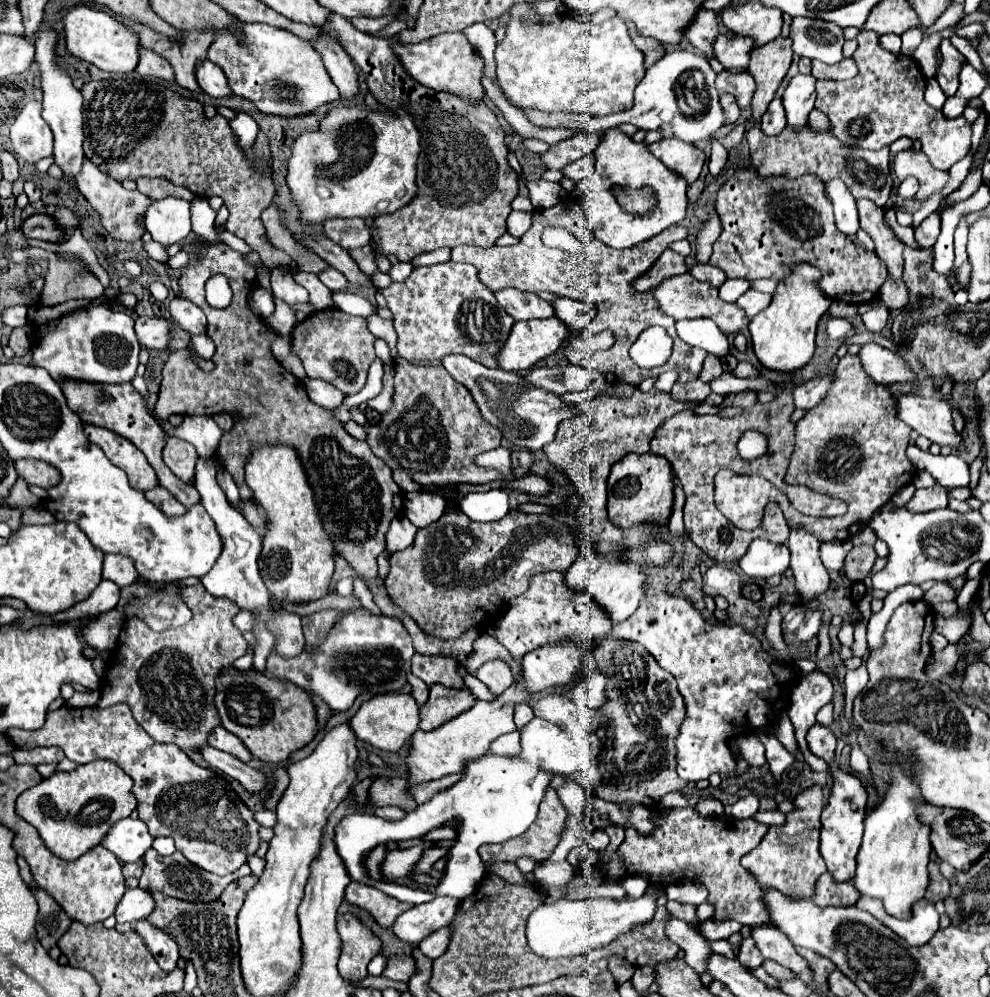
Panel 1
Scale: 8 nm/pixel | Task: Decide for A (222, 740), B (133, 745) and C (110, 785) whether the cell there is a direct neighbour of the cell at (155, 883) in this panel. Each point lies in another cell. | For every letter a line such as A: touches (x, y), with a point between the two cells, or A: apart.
A: apart
B: touches (204, 868)
C: apart

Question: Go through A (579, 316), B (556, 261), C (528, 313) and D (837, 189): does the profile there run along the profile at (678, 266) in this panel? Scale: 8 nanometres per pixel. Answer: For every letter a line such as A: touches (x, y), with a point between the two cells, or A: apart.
A: apart
B: touches (646, 273)
C: apart
D: apart

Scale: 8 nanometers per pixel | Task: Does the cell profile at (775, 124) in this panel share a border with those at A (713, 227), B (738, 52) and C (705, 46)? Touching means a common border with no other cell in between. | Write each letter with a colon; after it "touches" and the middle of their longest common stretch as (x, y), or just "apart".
A: apart
B: apart
C: apart

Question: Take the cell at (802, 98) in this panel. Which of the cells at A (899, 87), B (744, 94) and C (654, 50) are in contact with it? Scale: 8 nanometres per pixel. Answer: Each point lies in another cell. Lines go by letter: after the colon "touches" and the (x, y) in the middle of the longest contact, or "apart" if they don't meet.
A: touches (815, 92)
B: apart
C: apart

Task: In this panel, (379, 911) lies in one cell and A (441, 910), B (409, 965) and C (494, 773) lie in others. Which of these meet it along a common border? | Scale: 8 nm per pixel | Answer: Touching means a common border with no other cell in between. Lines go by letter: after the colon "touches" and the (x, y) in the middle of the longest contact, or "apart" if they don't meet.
A: touches (400, 914)
B: apart
C: touches (382, 891)

